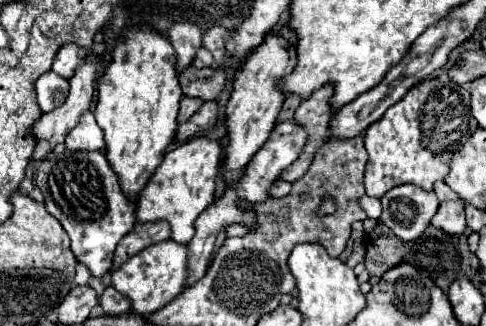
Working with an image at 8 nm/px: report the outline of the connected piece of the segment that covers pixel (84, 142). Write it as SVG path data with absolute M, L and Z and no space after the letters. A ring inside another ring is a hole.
M87 111L85 117L81 117L77 129L73 129L69 133L69 139L65 141L65 147L69 151L97 151L97 149L105 147L101 127L97 125L91 111Z

